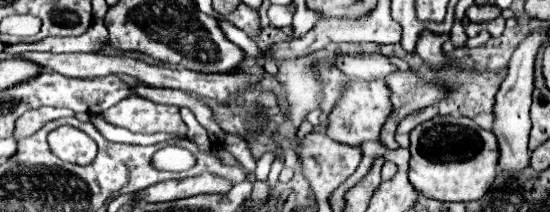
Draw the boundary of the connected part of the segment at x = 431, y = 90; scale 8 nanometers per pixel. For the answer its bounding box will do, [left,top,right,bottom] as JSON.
[378,70,446,150]

